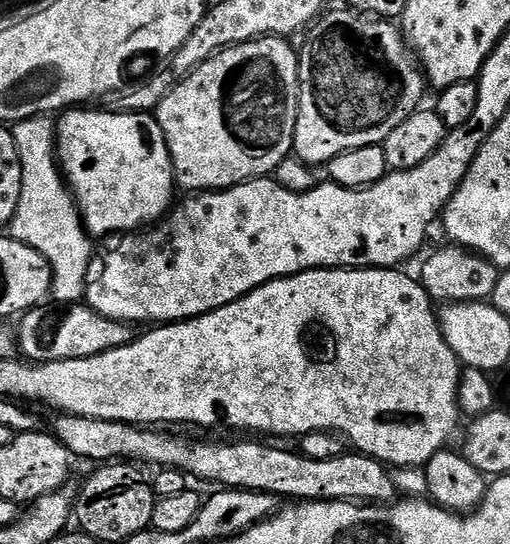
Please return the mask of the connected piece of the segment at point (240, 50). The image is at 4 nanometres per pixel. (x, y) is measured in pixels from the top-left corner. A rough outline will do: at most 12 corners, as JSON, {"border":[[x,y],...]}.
{"border":[[221,49],[156,116],[179,190],[291,156],[299,50]]}

